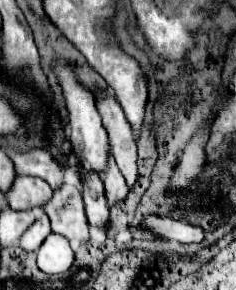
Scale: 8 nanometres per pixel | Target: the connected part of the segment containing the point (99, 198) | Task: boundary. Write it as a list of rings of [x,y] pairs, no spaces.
[[[87,171],[81,179],[81,195],[85,203],[85,213],[89,225],[103,225],[109,219],[109,205],[103,193],[103,183],[99,173]]]

